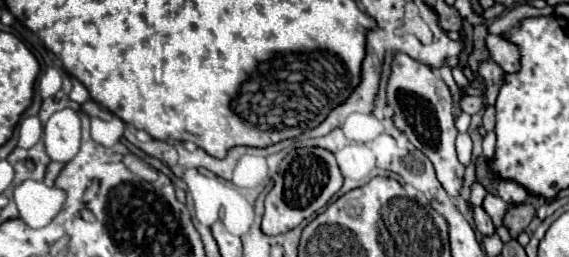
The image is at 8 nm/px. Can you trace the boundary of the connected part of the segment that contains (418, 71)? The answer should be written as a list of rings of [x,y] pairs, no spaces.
[[[398,52],[392,62],[392,76],[388,80],[386,92],[388,104],[394,110],[396,128],[402,130],[408,136],[408,140],[430,158],[430,162],[436,168],[438,180],[448,192],[448,196],[460,196],[460,188],[464,182],[464,166],[460,164],[454,148],[458,130],[454,126],[452,98],[448,86],[436,78],[436,72],[432,68],[412,60],[404,52]]]

